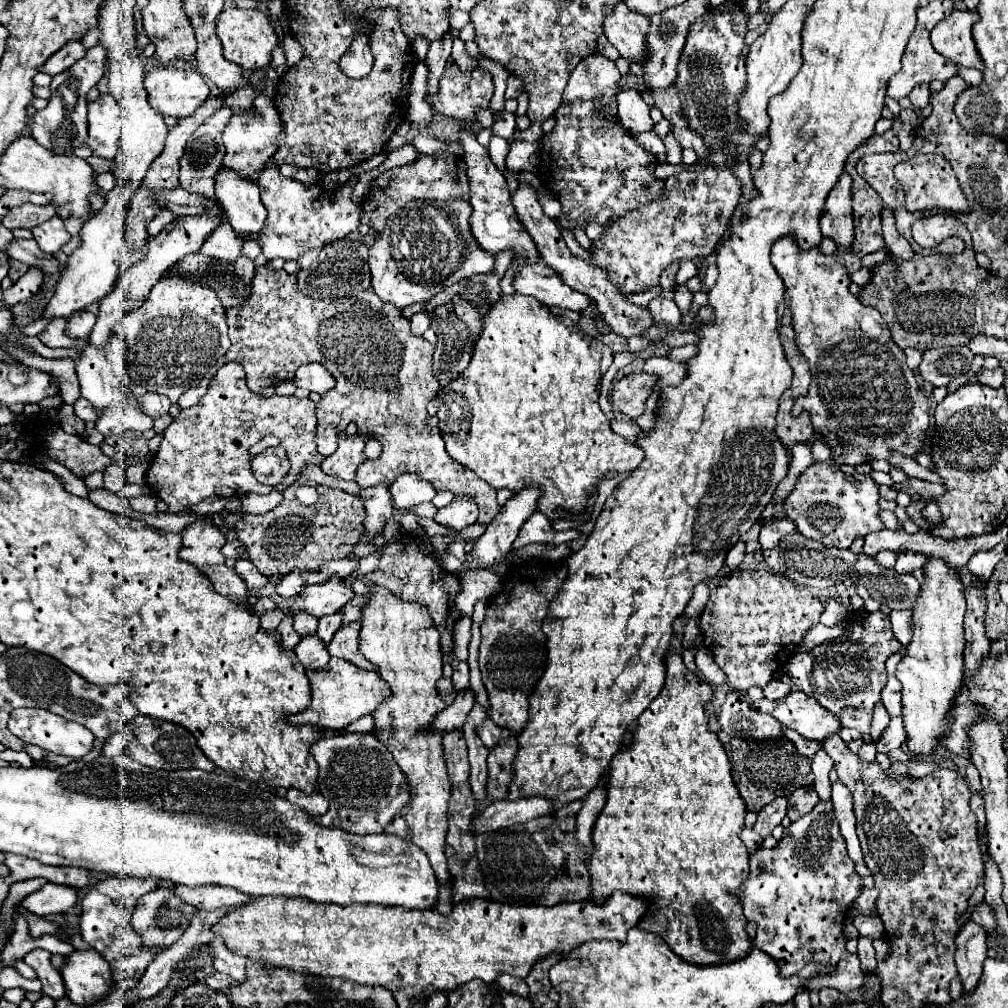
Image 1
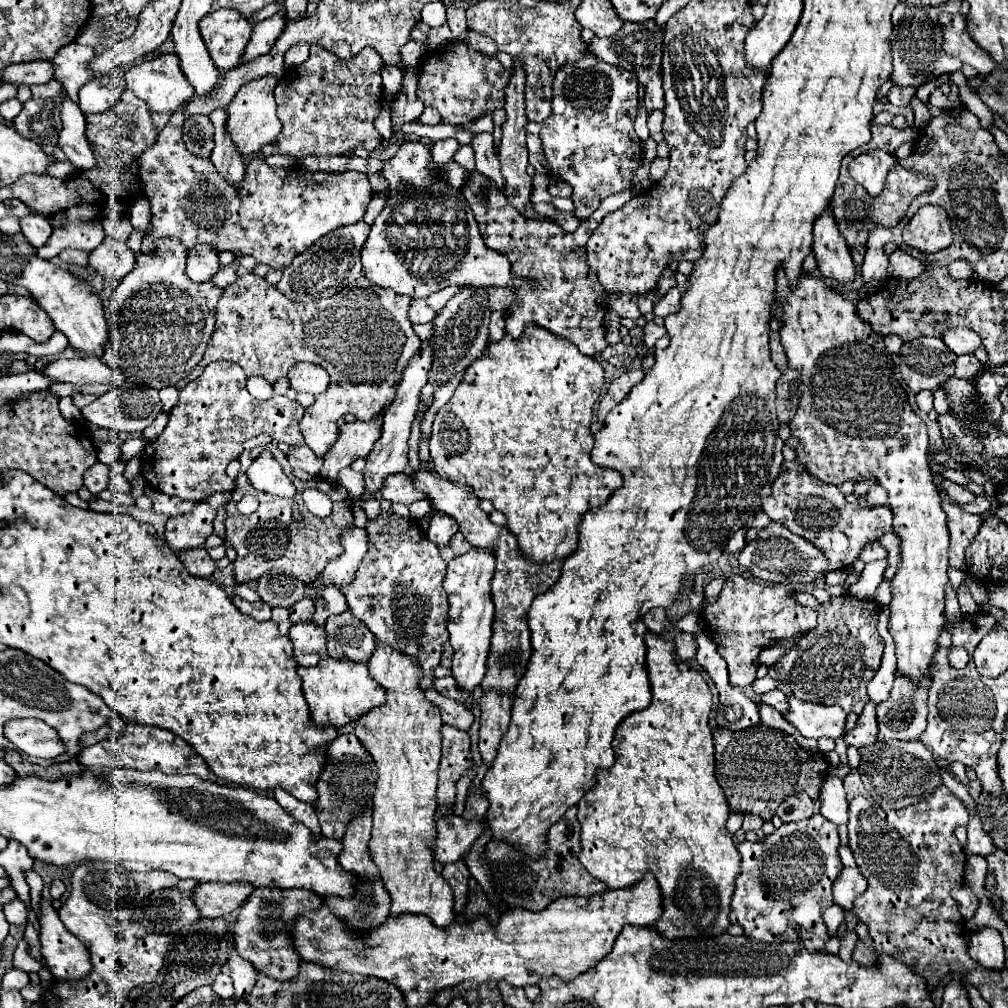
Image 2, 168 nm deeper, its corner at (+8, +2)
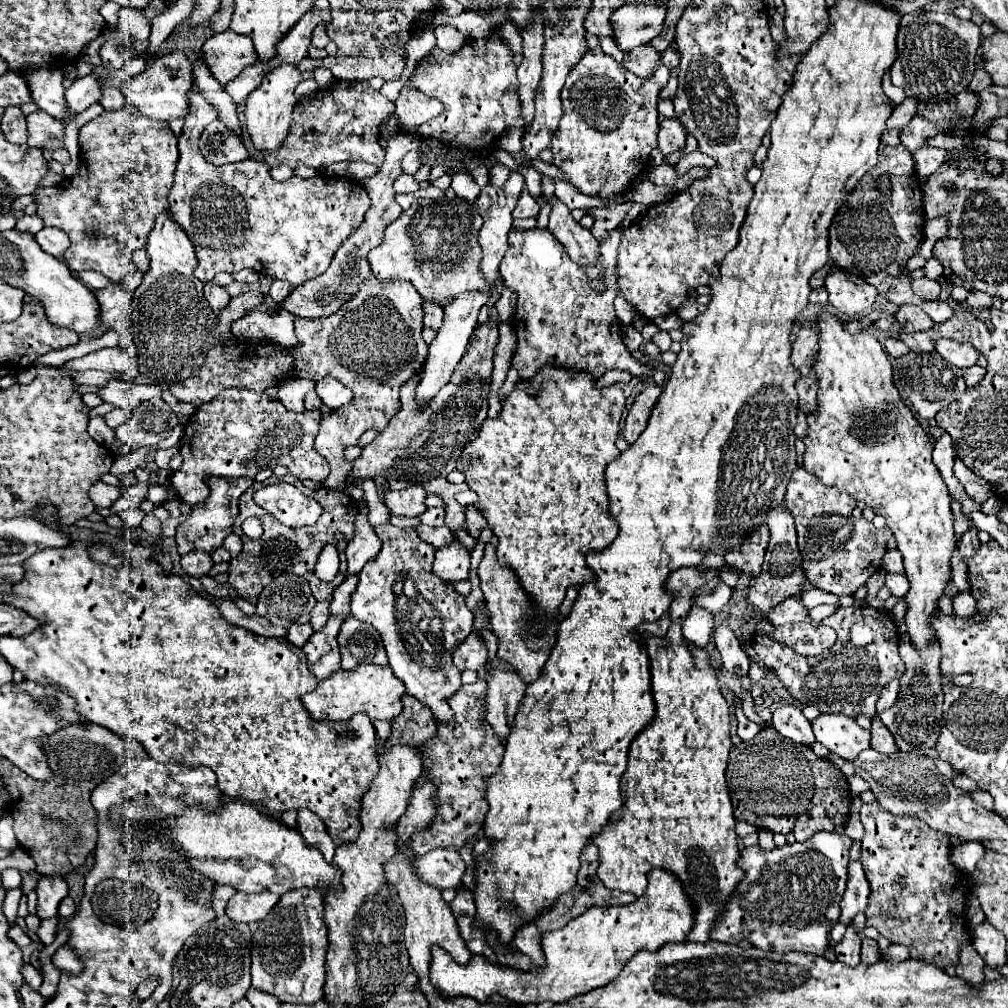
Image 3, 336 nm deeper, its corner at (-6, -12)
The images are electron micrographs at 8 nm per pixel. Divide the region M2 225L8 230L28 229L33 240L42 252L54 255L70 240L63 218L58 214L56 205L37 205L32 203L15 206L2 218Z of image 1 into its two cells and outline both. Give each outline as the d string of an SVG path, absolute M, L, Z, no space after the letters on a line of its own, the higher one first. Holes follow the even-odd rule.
M25 203L21 206L15 206L7 212L6 216L2 218L2 225L11 231L14 229L31 231L32 228L47 222L53 216L59 216L59 214L56 205L52 205L52 203L45 205Z
M53 216L47 222L32 228L33 240L42 252L54 255L70 240L71 234L67 232L63 218Z

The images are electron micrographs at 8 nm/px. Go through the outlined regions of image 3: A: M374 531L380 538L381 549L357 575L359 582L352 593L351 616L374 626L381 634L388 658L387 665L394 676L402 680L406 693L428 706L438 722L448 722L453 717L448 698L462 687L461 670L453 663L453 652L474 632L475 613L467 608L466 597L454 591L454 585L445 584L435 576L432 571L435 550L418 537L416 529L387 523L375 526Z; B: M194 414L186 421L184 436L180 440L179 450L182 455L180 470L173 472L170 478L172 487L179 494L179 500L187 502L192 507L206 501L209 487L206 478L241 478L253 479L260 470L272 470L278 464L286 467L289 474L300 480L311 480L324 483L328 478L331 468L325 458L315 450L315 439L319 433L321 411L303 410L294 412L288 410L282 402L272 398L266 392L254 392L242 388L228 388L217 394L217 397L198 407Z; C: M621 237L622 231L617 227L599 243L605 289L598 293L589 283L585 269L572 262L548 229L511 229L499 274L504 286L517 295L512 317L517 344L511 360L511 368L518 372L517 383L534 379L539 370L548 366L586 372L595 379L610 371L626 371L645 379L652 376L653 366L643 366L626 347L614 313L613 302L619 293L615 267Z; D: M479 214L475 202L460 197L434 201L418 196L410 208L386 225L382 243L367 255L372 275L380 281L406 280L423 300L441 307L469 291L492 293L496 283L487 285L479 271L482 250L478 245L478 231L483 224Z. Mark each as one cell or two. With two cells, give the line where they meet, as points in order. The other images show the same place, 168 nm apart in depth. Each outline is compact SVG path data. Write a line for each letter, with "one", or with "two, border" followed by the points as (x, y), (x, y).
A: one
B: one
C: one
D: one

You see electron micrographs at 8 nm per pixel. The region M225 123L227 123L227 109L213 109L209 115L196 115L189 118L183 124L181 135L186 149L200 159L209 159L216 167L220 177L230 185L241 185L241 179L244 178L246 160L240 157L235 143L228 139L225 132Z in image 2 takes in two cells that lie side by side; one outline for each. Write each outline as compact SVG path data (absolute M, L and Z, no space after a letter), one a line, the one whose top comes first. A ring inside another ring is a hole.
M213 109L209 113L209 119L214 127L215 146L212 150L209 160L216 167L220 177L230 185L241 185L241 179L244 178L246 160L240 157L235 143L228 139L225 132L225 123L227 123L227 109Z
M196 115L183 124L182 141L186 149L200 159L209 159L215 146L214 127L209 115Z

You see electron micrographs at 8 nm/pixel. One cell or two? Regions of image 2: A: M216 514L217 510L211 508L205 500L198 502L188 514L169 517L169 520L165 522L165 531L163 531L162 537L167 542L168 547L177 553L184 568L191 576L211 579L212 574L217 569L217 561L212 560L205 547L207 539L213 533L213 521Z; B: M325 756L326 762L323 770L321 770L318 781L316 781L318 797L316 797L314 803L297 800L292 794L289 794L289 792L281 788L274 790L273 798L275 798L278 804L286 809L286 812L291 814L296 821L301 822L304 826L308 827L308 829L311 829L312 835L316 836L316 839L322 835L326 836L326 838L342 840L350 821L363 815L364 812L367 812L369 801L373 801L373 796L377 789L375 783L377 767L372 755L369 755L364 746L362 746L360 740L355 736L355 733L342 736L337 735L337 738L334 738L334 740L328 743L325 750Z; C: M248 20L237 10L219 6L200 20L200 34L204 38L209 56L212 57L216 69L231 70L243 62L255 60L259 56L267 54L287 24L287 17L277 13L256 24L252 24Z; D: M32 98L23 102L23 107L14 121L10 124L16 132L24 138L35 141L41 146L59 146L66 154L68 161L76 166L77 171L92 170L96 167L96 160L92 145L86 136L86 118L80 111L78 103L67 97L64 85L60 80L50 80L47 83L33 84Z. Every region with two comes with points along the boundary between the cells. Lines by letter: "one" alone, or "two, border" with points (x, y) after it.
A: two, border (204, 547), (198, 546), (190, 550), (176, 552)
B: two, border (313, 803), (317, 819), (321, 834)
C: two, border (253, 24), (250, 38), (245, 45), (242, 62)
D: two, border (66, 96), (60, 104), (59, 116), (62, 127), (59, 131), (57, 145)

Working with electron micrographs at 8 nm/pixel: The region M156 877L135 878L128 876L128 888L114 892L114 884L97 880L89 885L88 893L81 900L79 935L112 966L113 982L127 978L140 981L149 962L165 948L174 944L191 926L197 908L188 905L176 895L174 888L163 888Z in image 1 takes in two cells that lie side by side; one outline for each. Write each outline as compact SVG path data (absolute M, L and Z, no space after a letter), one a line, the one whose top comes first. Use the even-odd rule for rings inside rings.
M128 876L128 888L124 892L114 892L114 884L106 884L106 880L97 880L97 883L89 885L88 893L81 900L82 914L80 914L78 929L79 935L98 954L112 966L113 982L118 983L127 978L140 981L145 974L149 962L161 952L159 947L147 947L140 934L134 931L131 924L132 913L138 899L143 894L160 887L160 879L156 877L135 878Z
M159 887L151 892L143 894L132 913L131 924L134 931L140 934L144 945L147 947L159 947L162 951L174 944L182 937L185 930L191 926L192 917L195 917L197 908L188 905L176 895L174 888Z

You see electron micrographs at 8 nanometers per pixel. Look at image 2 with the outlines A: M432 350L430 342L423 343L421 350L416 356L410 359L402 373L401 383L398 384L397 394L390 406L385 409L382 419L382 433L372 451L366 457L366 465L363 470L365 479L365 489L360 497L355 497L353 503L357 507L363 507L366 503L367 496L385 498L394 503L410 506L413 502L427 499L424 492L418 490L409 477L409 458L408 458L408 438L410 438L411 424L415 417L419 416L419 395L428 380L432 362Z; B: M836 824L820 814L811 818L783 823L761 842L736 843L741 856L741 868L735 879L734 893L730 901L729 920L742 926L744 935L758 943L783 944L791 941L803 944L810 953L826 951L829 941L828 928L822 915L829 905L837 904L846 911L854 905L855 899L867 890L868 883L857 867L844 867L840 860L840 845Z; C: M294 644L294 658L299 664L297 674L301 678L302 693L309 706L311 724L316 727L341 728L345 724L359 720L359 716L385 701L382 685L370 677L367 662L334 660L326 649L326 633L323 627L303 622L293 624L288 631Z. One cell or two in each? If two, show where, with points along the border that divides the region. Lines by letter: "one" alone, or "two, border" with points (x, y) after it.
A: two, border (407, 473), (396, 472), (389, 474), (383, 480), (380, 495)
B: two, border (845, 867), (836, 877), (831, 887), (832, 898), (835, 903)
C: two, border (328, 657), (314, 665), (299, 665)

